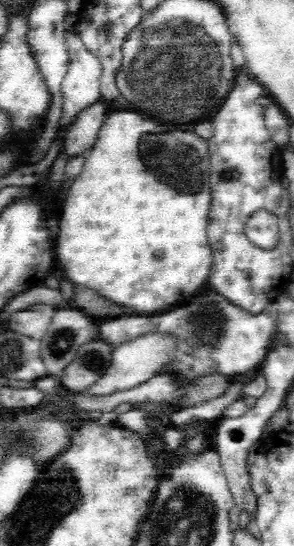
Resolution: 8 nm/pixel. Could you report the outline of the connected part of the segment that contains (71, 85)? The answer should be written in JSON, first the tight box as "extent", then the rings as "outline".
{"extent":[59,31,102,129],"outline":[[[68,31],[65,37],[69,64],[61,84],[63,103],[59,122],[63,129],[81,109],[101,100],[99,78],[102,72],[99,59],[88,52],[76,33]]]}

